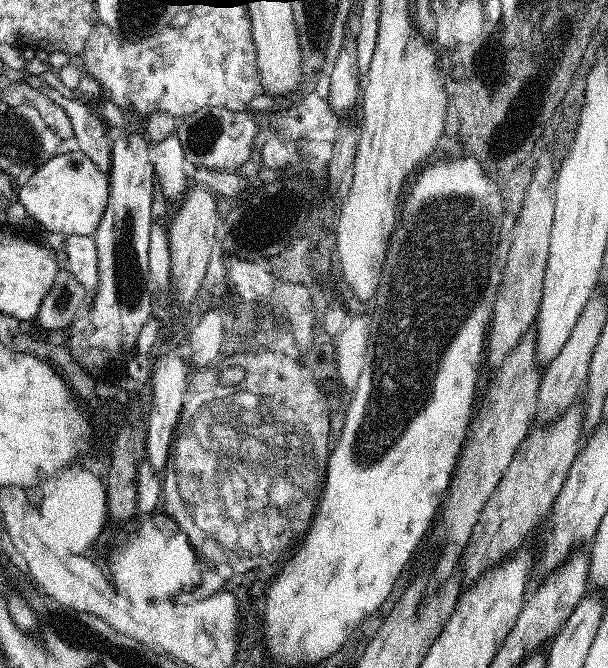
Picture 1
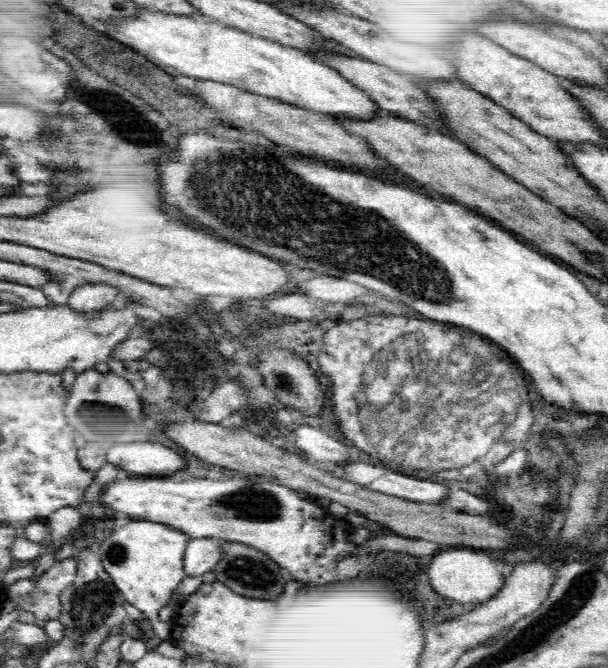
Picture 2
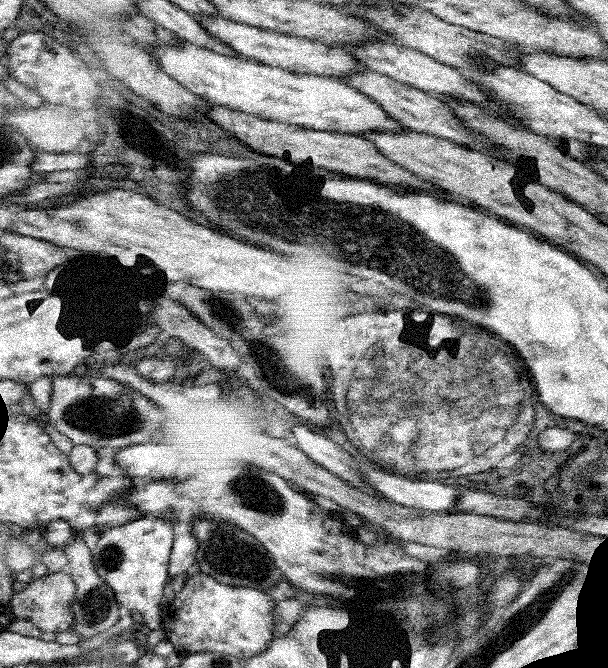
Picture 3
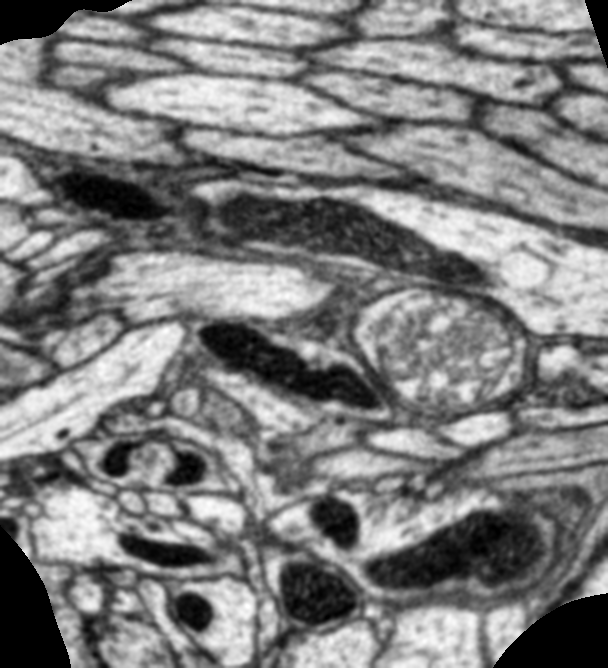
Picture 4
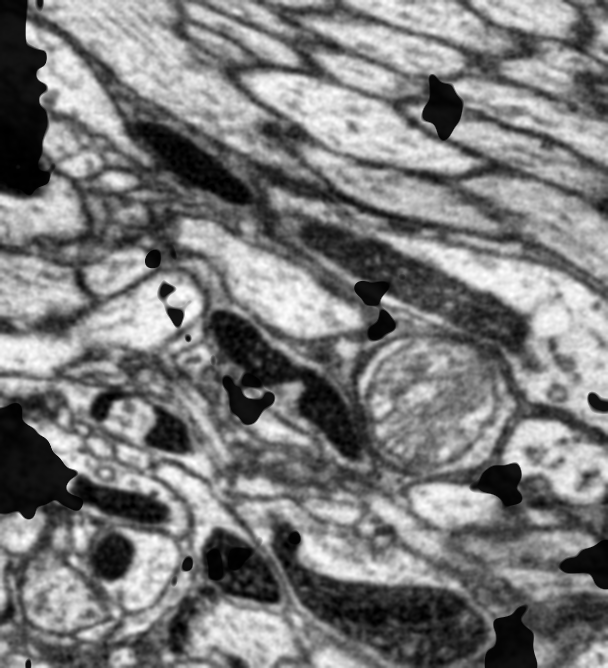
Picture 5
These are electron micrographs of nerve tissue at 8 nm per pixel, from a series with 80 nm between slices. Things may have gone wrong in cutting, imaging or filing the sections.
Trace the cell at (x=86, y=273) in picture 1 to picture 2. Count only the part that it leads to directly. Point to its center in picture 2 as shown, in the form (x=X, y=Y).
(x=202, y=555)

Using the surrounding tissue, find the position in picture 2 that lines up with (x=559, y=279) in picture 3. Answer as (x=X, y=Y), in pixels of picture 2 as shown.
(x=553, y=297)

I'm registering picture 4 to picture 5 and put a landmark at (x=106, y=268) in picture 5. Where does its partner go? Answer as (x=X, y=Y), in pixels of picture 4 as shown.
(x=80, y=330)

